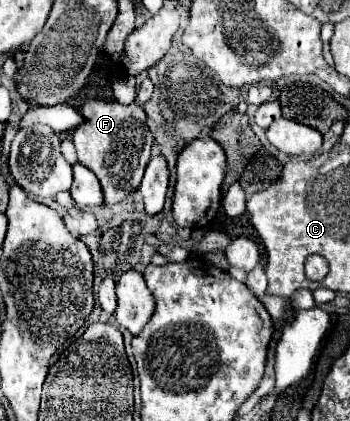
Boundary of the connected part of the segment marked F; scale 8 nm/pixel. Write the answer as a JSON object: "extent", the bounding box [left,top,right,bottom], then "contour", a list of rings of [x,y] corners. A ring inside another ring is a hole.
{"extent":[72,101,154,205],"contour":[[[86,101],[80,113],[84,121],[72,133],[78,161],[100,179],[106,205],[120,203],[140,187],[146,163],[150,159],[154,137],[148,127],[148,117],[138,103],[120,105],[114,101]]]}

